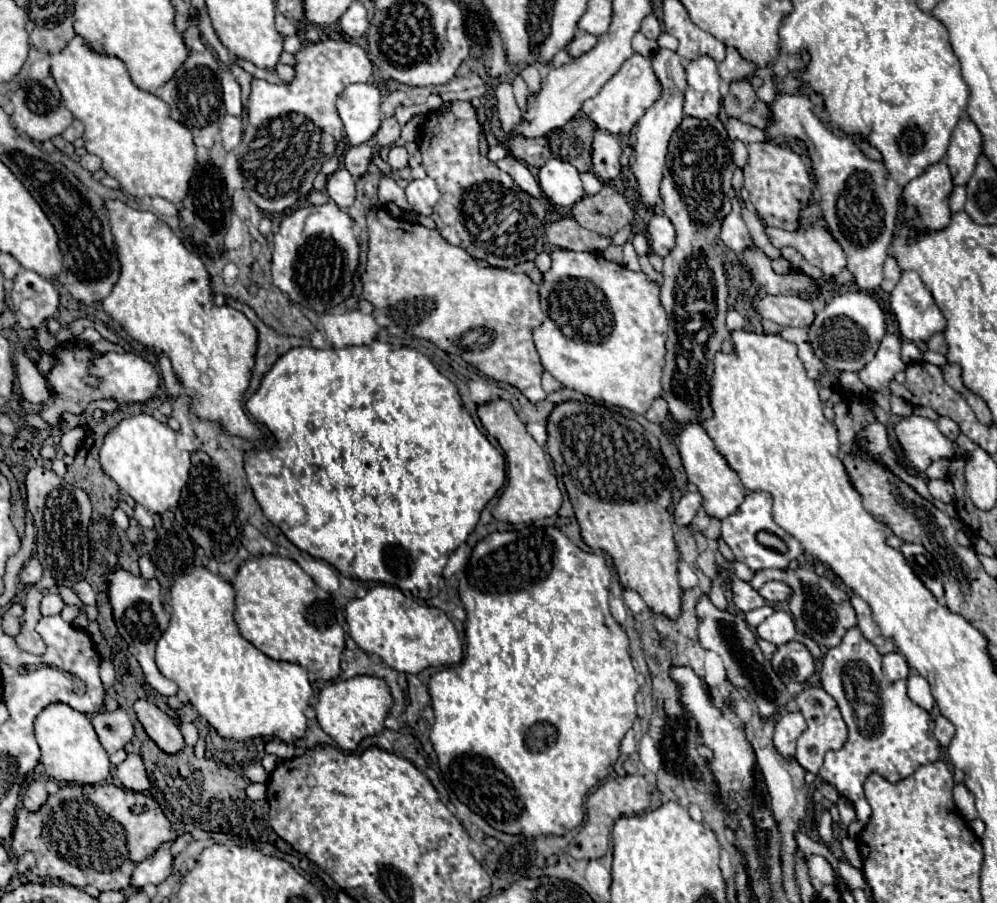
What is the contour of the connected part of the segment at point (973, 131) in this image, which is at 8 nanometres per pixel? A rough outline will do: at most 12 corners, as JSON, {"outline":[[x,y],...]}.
{"outline":[[963,116],[951,134],[947,166],[967,184],[981,154],[981,132]]}

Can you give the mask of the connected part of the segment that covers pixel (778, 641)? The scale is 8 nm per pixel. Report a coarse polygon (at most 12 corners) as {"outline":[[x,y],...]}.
{"outline":[[773,612],[755,628],[771,644],[795,638],[787,612]]}

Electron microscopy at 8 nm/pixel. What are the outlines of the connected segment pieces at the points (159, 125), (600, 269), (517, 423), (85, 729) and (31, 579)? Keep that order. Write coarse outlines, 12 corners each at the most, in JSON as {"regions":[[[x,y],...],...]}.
{"regions":[[[51,54],[87,152],[135,198],[183,202],[191,132],[119,58]],[[551,252],[543,368],[598,404],[661,394],[659,286]],[[507,400],[479,406],[503,448],[507,484],[493,516],[555,516],[563,494],[545,450]],[[51,704],[35,718],[49,778],[107,780],[111,762],[85,714]],[[31,556],[25,562],[21,582],[33,586],[43,574],[39,558]]]}

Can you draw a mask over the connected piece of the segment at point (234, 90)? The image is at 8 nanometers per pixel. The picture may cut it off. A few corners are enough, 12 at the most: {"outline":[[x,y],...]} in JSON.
{"outline":[[229,70],[219,74],[227,114],[241,116],[241,90]]}

